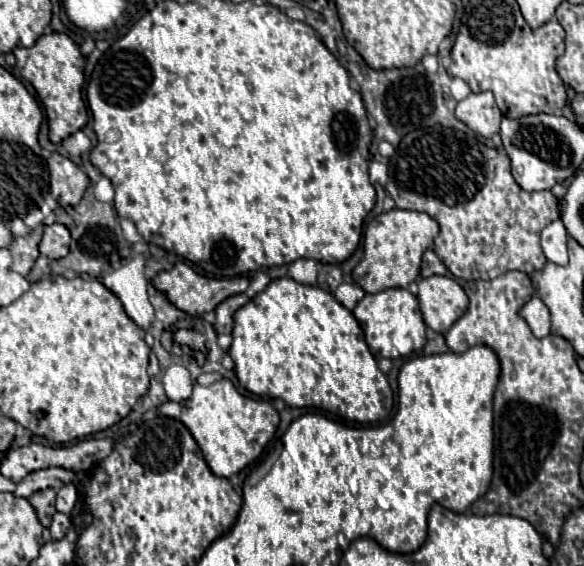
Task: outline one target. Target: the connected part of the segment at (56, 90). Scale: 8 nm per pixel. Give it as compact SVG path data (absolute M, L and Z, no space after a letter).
M50 33L38 37L32 47L16 47L16 69L18 73L32 83L36 89L48 117L48 139L52 143L62 143L68 135L76 133L86 125L88 111L82 99L84 83L84 57L78 45L64 33Z

